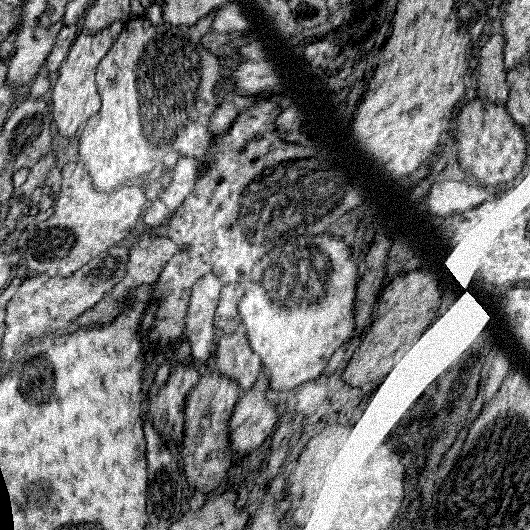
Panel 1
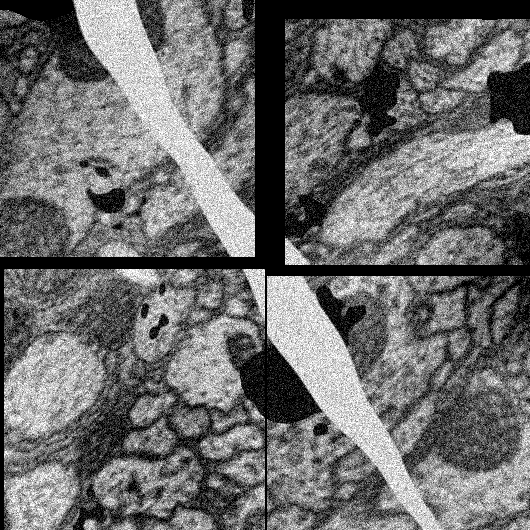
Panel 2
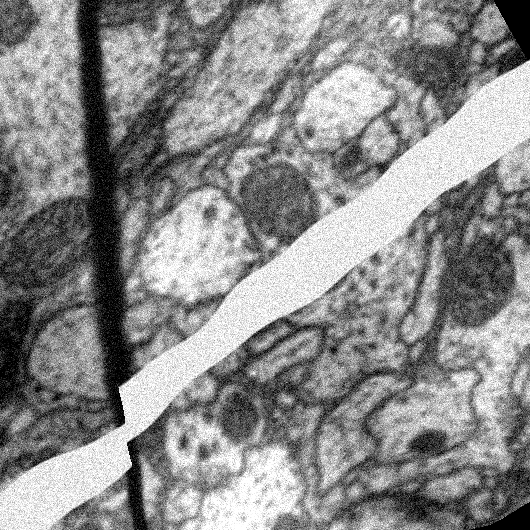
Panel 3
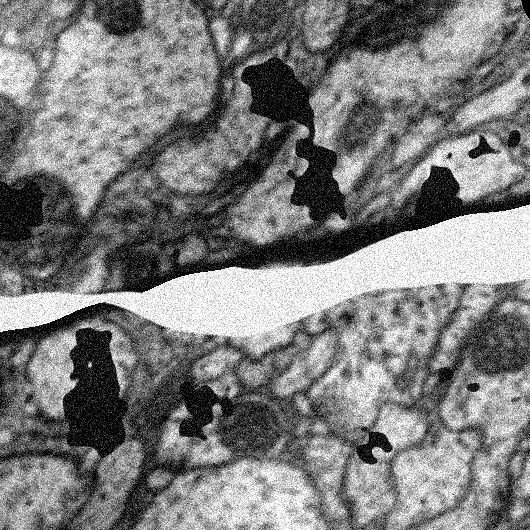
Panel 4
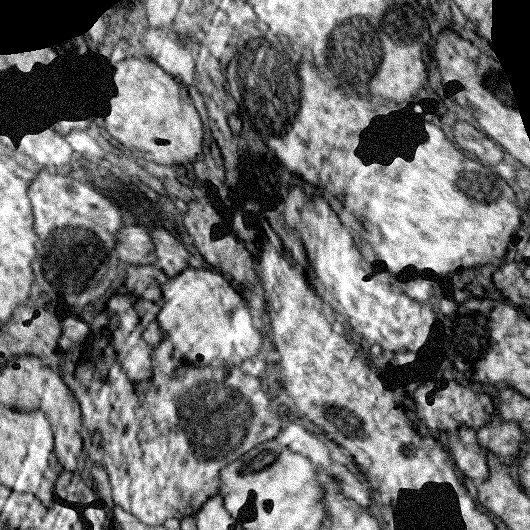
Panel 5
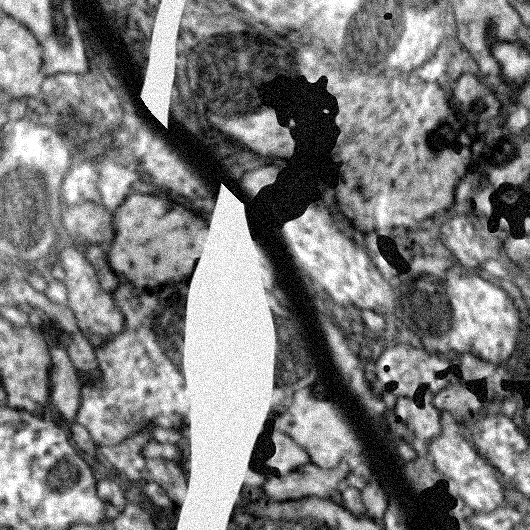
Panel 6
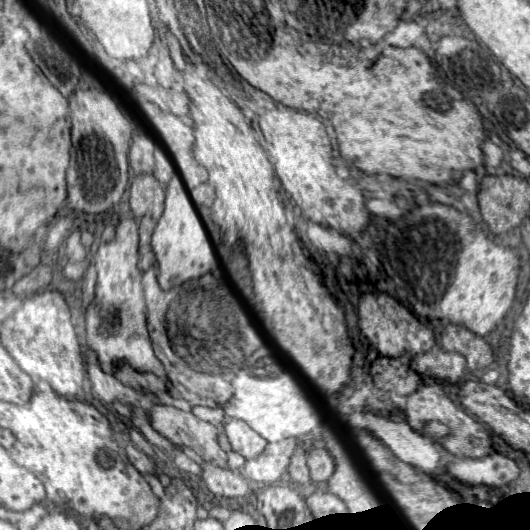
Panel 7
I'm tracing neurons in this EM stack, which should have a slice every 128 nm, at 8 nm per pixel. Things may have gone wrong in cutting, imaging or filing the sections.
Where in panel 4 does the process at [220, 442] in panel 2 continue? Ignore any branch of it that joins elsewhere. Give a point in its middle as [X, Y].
[300, 373]

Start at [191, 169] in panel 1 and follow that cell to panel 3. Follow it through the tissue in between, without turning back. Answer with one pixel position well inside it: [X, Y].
[415, 325]

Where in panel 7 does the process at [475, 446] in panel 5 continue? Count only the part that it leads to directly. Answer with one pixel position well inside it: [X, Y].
[391, 375]

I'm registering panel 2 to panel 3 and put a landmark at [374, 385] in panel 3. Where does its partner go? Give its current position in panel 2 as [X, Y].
[300, 514]

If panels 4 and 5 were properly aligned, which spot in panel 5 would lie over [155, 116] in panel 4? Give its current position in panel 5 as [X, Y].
[370, 207]

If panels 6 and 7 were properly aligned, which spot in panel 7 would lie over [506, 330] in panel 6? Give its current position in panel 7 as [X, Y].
[502, 304]

